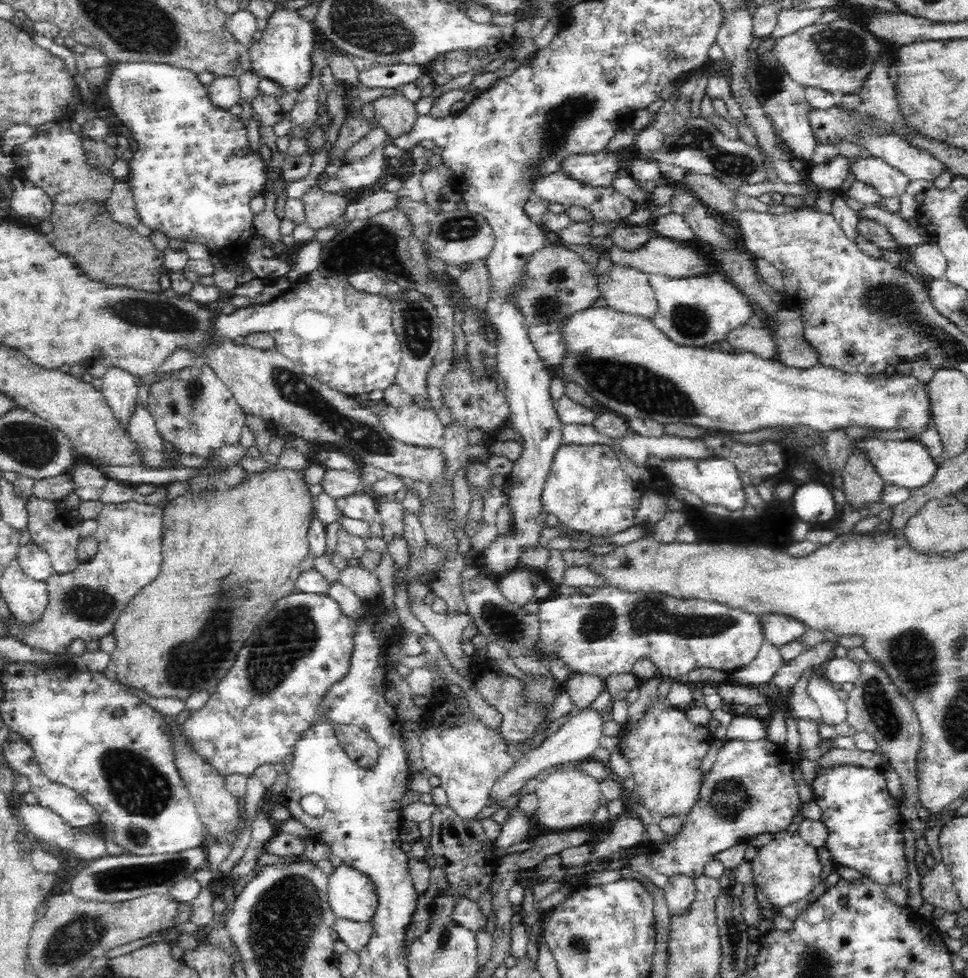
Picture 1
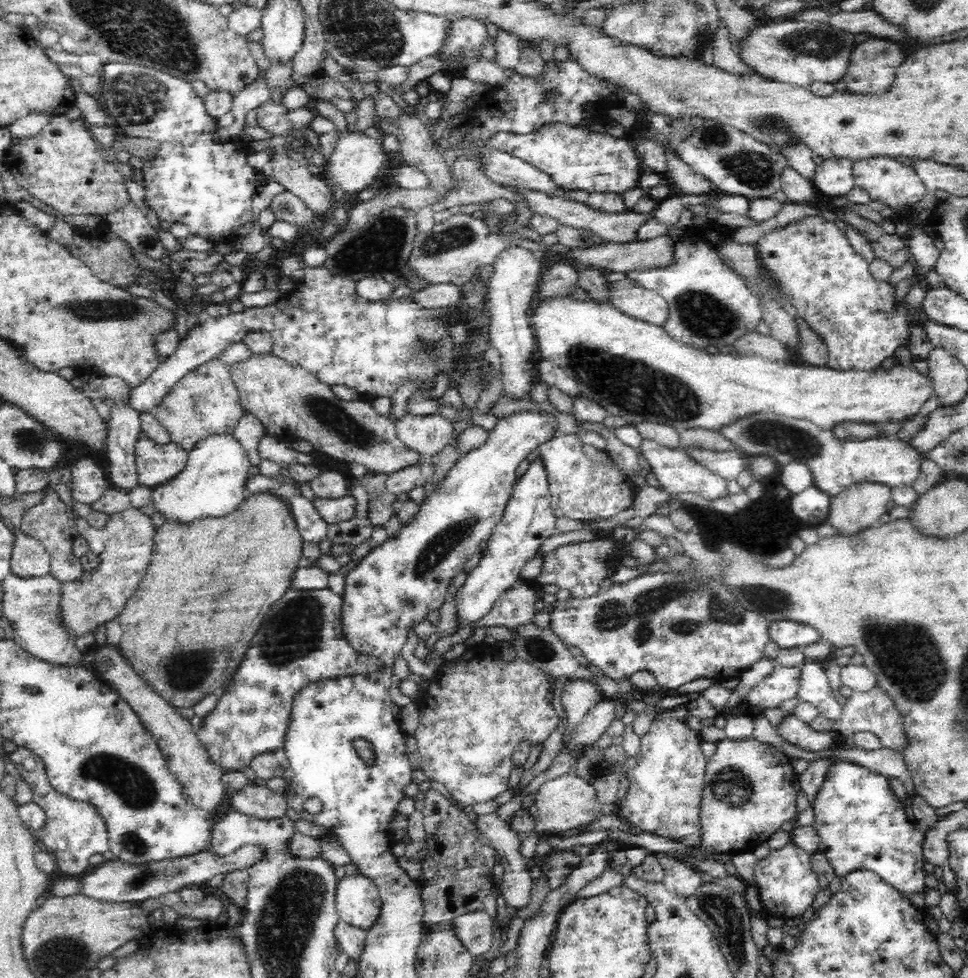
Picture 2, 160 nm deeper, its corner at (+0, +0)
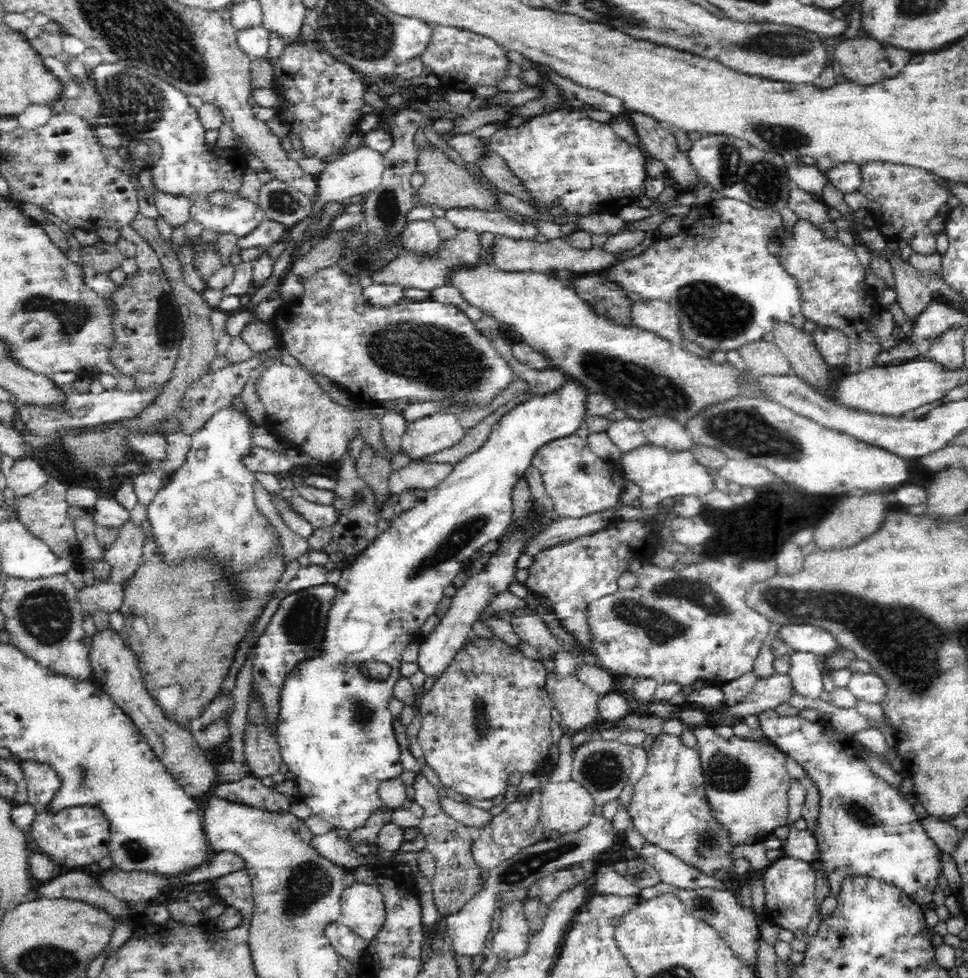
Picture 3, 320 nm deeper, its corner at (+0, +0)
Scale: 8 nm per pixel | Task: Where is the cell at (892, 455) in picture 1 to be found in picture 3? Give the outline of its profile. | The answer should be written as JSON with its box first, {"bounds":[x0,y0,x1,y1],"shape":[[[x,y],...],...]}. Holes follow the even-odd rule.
{"bounds":[686,399,908,495],"shape":[[[735,399],[726,405],[710,408],[708,412],[696,416],[688,422],[686,431],[693,441],[704,443],[720,449],[729,459],[748,459],[756,464],[766,466],[770,472],[777,474],[787,484],[813,494],[859,495],[866,491],[880,489],[895,489],[899,485],[907,484],[908,459],[902,455],[860,442],[849,434],[836,430],[828,430],[820,426],[814,419],[796,414],[792,409],[772,401],[758,401],[757,399]]]}

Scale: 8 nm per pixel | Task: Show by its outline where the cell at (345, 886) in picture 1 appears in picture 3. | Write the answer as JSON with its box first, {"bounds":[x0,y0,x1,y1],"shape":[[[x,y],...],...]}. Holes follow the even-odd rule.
{"bounds":[338,882,385,942],"shape":[[[354,882],[342,889],[338,922],[362,935],[366,942],[381,929],[385,916],[385,902],[378,885]]]}

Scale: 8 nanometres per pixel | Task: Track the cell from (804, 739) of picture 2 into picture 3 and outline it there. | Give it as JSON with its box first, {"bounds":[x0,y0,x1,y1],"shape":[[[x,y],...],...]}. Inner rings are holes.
{"bounds":[758,710,943,905],"shape":[[[766,710],[758,714],[758,717],[762,729],[778,751],[799,763],[818,786],[819,814],[814,833],[819,846],[818,859],[827,874],[831,892],[836,895],[840,893],[842,882],[848,876],[870,876],[894,884],[919,905],[928,905],[938,887],[938,880],[943,875],[939,859],[941,850],[918,822],[913,806],[910,806],[897,786],[876,776],[866,762],[857,756],[858,750],[854,747],[853,738],[837,732],[829,722],[808,722],[798,715],[780,716],[775,710]]]}

